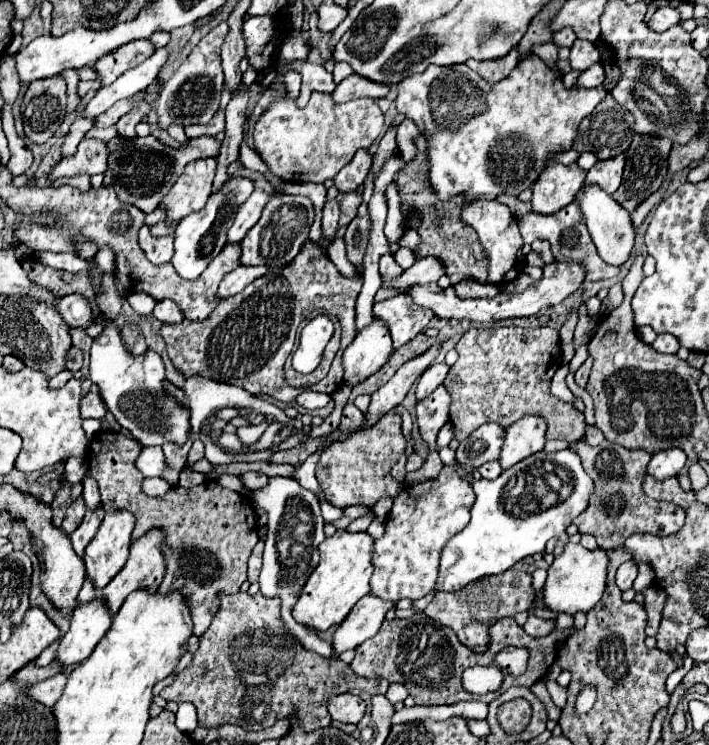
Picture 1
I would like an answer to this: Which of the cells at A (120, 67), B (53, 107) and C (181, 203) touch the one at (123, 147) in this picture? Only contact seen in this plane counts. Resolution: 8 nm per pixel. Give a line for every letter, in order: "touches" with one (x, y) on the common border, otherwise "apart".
A: apart
B: apart
C: touches (181, 174)

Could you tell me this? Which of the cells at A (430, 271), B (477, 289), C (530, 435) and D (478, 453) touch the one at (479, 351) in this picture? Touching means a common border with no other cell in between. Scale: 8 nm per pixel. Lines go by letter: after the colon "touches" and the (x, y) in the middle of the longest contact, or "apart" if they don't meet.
A: apart
B: apart
C: touches (533, 414)
D: touches (481, 425)

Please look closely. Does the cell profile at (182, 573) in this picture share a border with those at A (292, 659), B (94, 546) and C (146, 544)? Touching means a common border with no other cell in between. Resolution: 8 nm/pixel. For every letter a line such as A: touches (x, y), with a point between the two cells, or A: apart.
A: touches (219, 607)
B: touches (131, 512)
C: touches (160, 549)

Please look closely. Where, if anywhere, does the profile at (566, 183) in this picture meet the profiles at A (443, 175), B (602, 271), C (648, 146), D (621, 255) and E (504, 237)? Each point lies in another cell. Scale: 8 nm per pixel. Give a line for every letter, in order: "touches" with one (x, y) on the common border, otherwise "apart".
A: touches (540, 173)
B: touches (554, 212)
C: apart
D: touches (577, 191)
E: apart

